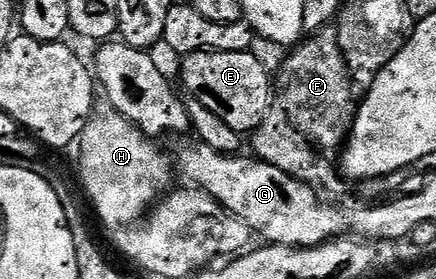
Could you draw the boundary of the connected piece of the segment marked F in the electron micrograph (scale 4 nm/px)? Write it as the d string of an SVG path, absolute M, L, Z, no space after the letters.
M321 30L291 49L278 76L278 104L285 114L295 120L297 128L325 153L343 149L352 123L356 121L357 101L352 101L352 78L340 49L335 31Z

